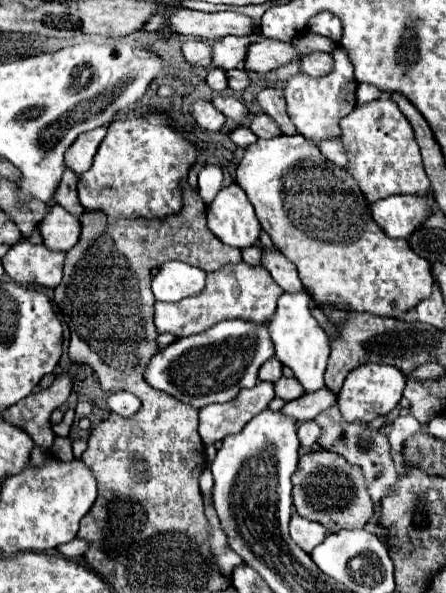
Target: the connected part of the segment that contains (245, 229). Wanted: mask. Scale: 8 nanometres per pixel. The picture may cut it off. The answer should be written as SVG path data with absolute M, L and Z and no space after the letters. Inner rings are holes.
M236 183L220 189L206 213L208 229L212 229L224 244L244 249L256 243L260 235L260 223L254 215L252 203Z

